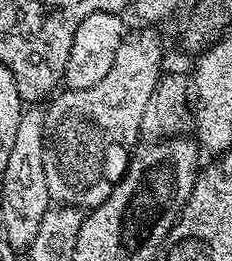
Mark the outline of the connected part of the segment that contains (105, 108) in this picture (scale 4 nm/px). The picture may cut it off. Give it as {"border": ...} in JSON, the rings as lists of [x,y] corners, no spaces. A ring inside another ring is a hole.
{"border":[[[141,27],[138,30],[138,33],[130,32],[125,41],[119,43],[119,51],[115,55],[111,71],[107,71],[107,76],[95,83],[95,87],[87,87],[83,91],[65,89],[48,102],[45,114],[43,171],[47,171],[47,191],[50,198],[58,205],[69,205],[82,211],[92,211],[102,205],[114,187],[114,182],[109,181],[109,173],[105,170],[105,152],[113,144],[136,146],[137,137],[142,136],[143,111],[147,108],[151,91],[155,91],[155,83],[161,78],[163,66],[161,37],[156,33],[158,30],[153,27]]]}

